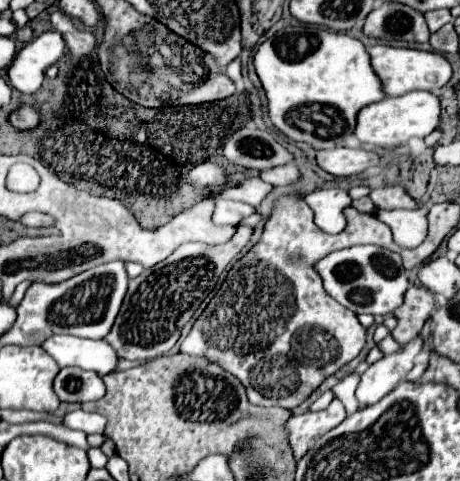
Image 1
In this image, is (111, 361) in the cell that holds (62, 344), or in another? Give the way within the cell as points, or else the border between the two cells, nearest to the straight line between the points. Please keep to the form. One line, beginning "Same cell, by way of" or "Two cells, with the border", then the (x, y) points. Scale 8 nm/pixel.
Same cell, by way of (87, 354)

